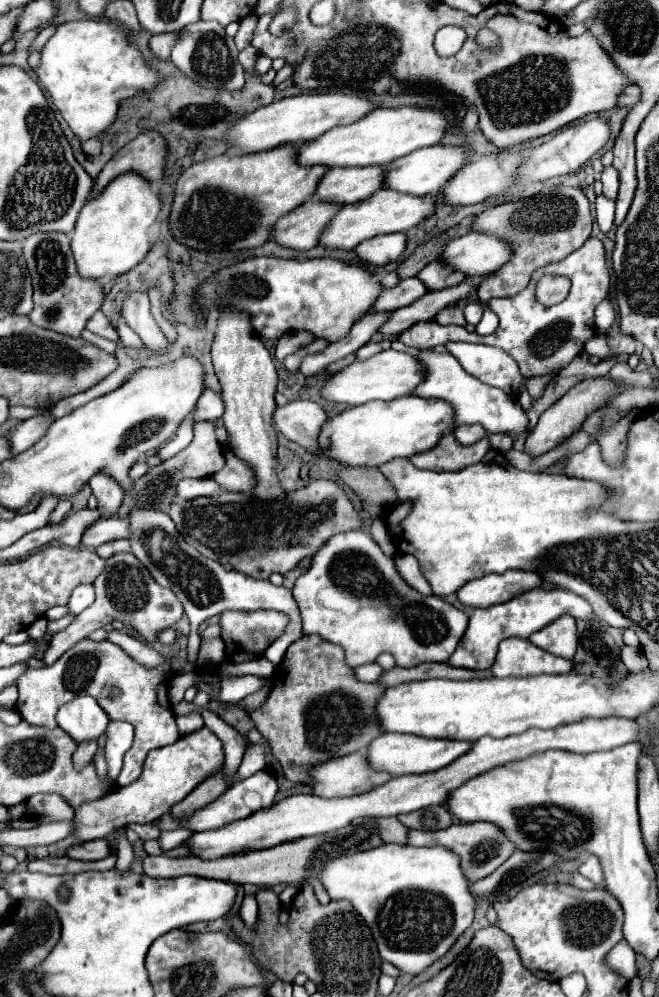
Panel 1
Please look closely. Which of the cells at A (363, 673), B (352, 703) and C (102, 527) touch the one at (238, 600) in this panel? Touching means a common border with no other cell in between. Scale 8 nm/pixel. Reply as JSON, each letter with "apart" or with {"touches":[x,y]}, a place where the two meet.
{"A":"apart","B":{"touches":[287,648]},"C":{"touches":[128,526]}}

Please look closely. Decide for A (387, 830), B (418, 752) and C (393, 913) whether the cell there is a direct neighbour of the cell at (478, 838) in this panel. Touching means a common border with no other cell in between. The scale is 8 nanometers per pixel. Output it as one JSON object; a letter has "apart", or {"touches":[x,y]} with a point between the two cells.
{"A":{"touches":[408,837]},"B":"apart","C":{"touches":[447,849]}}

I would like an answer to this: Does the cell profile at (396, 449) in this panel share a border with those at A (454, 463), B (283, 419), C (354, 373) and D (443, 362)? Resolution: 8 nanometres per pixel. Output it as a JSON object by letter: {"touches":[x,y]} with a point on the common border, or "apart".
{"A":{"touches":[430,447]},"B":{"touches":[319,434]},"C":{"touches":[377,400]},"D":{"touches":[440,400]}}

